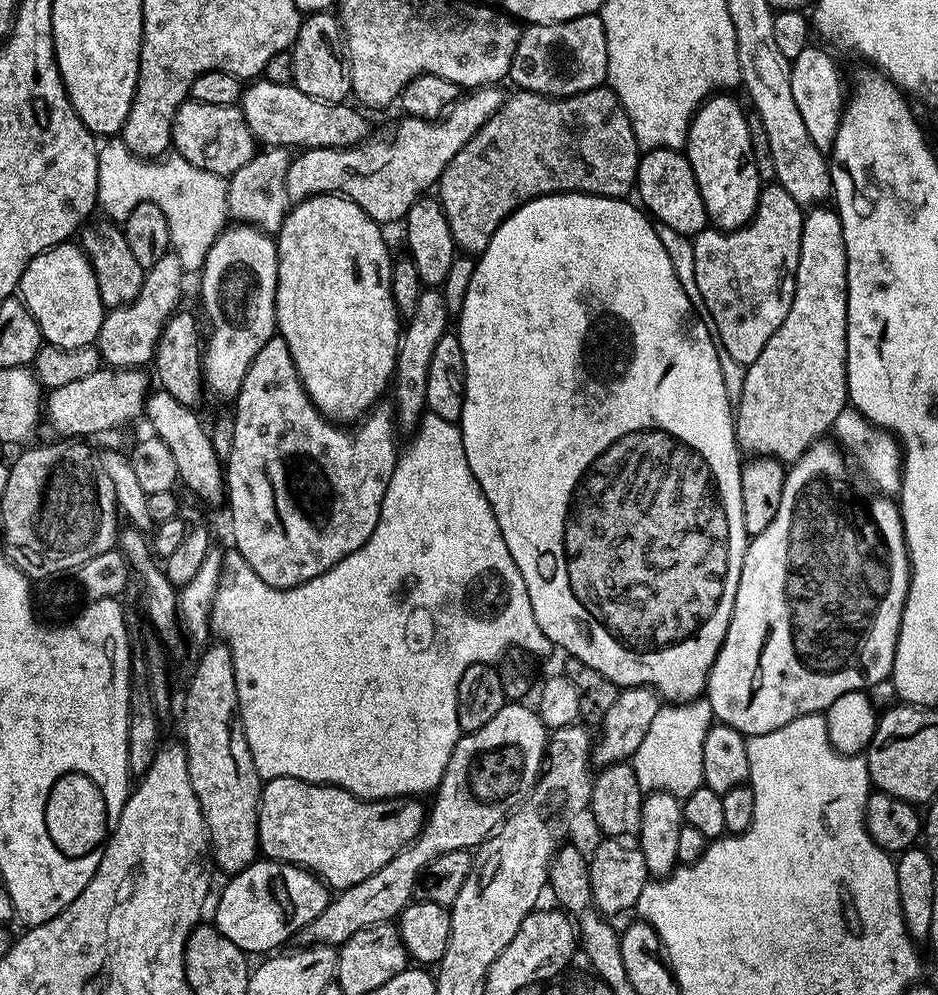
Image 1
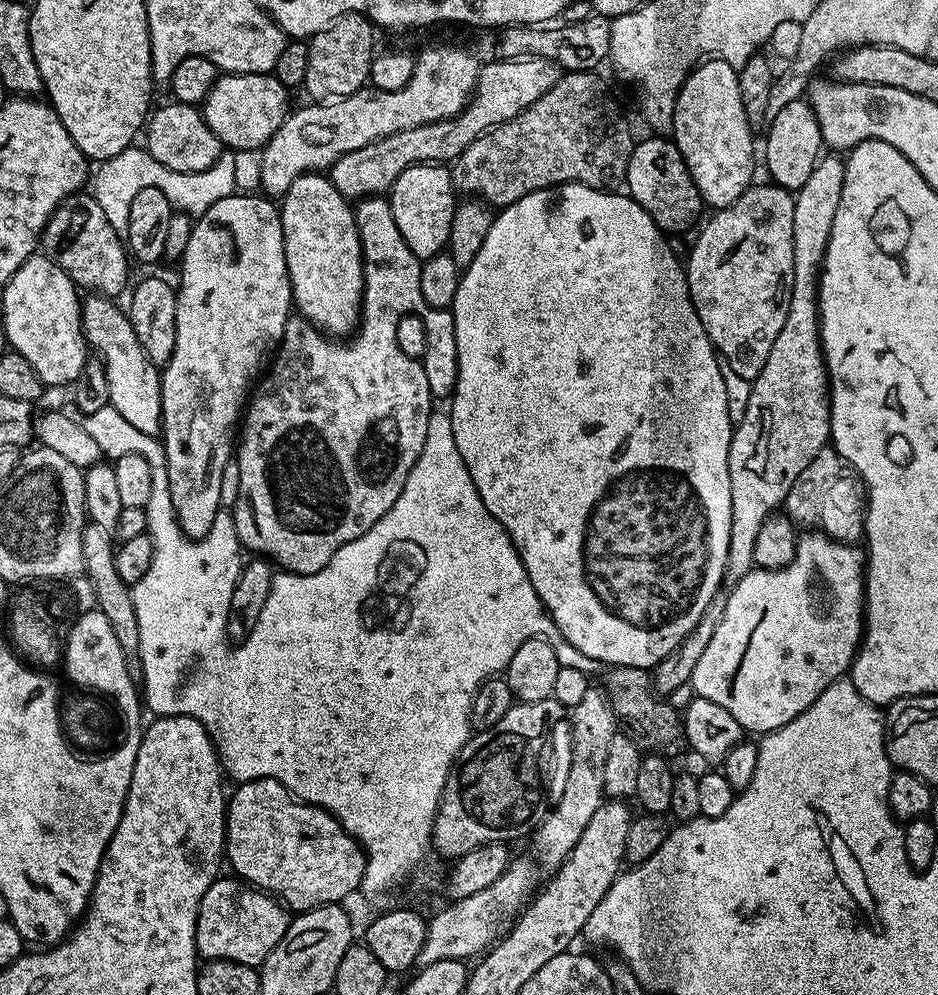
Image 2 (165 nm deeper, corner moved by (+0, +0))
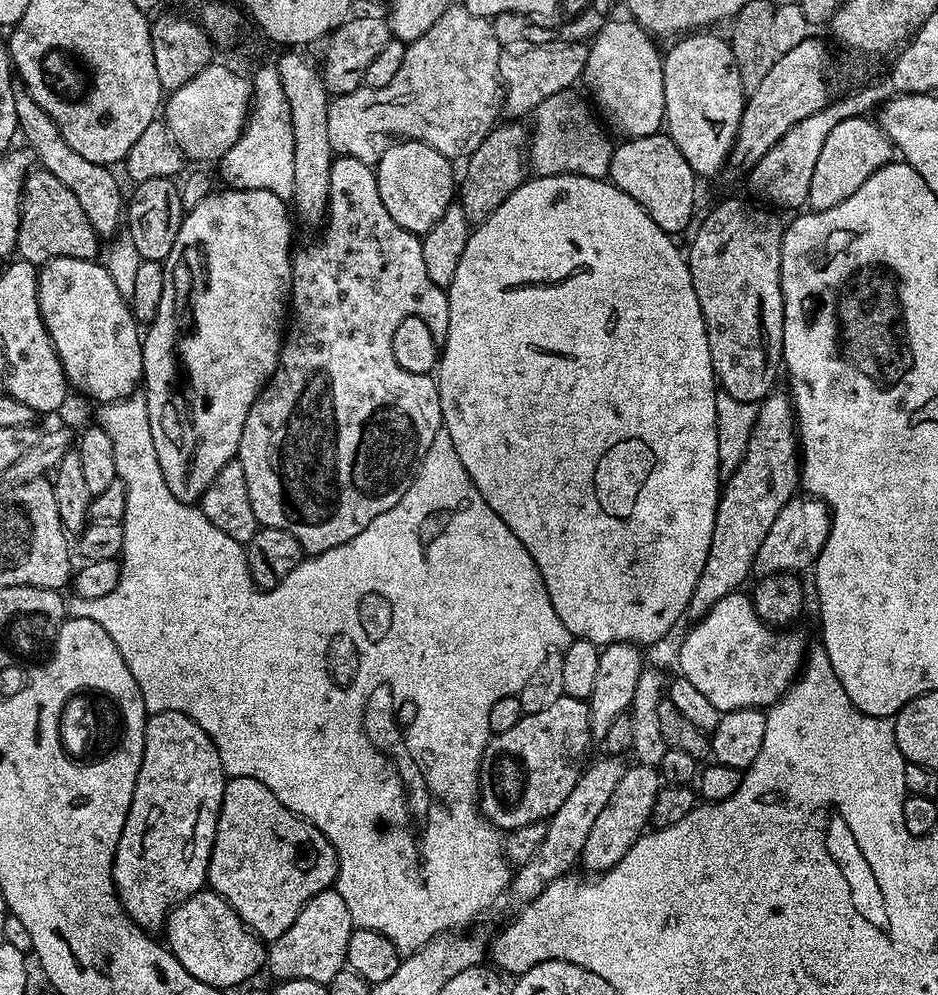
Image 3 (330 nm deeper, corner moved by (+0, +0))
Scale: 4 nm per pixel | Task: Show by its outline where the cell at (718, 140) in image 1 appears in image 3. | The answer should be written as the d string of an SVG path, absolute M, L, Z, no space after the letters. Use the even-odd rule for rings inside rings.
M700 30L677 39L673 43L677 44L662 56L666 135L672 139L674 146L678 146L678 150L682 150L682 158L690 162L693 172L700 178L712 176L715 172L717 175L723 169L738 134L746 99L742 78L738 78L738 66L734 62L731 43L725 37L723 40L720 36L707 36L706 33L707 31Z

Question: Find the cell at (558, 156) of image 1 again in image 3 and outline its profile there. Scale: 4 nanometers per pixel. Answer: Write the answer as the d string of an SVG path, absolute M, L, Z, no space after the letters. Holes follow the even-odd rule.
M576 90L550 94L546 102L536 107L536 121L530 124L530 139L526 153L527 167L531 171L533 168L536 176L585 176L595 180L607 177L614 140L611 140L613 137L606 131L605 125L598 119L589 101L581 96Z

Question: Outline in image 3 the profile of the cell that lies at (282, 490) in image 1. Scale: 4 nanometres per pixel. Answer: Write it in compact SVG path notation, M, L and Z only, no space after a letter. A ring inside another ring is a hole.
M336 156L332 161L332 169L330 170L330 190L328 191L328 211L326 219L323 221L322 229L324 228L324 237L317 242L316 245L304 244L295 249L292 257L292 294L290 297L290 319L286 324L286 335L283 345L280 349L280 361L274 370L274 374L260 390L260 397L254 402L254 406L250 406L250 414L246 414L246 426L242 426L242 442L240 443L240 451L238 459L242 470L246 470L246 486L250 486L250 506L254 506L254 518L257 525L265 528L277 528L278 530L290 530L290 534L294 534L294 538L298 538L300 545L304 547L305 553L315 554L325 552L334 546L342 546L346 542L350 542L350 538L354 538L354 534L362 534L362 530L366 530L366 526L370 526L370 522L374 522L374 518L378 518L378 514L384 514L390 510L401 500L406 490L409 489L410 482L416 476L416 471L420 467L421 460L426 456L426 452L430 450L430 445L434 442L435 435L442 430L443 420L441 418L441 400L438 394L435 377L430 374L412 374L408 370L402 369L395 361L393 352L393 338L395 327L406 317L422 318L422 322L426 322L426 326L430 326L430 330L436 333L437 337L443 338L447 336L450 330L450 302L448 301L447 291L443 288L436 288L434 282L430 282L430 278L426 275L426 265L422 258L422 246L420 245L421 237L415 232L406 230L402 226L398 226L398 222L394 222L394 218L390 218L390 210L386 210L386 206L382 206L382 194L378 194L378 182L376 181L376 173L373 165L362 162L353 156Z

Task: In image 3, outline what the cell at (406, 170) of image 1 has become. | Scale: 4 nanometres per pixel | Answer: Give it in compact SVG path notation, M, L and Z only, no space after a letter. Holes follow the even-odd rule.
M521 42L510 48L500 49L498 70L502 81L502 112L508 118L524 118L527 114L535 113L536 107L550 94L567 92L572 84L581 79L588 57L588 44L570 44L555 42L556 44L528 44Z

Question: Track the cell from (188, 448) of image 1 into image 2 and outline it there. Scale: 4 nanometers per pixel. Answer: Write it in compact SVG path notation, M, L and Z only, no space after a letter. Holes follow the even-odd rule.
M92 294L82 304L82 327L85 341L101 352L105 378L108 381L108 403L126 422L131 422L142 434L159 437L162 432L160 415L160 377L157 365L142 350L128 321L125 309L109 297Z

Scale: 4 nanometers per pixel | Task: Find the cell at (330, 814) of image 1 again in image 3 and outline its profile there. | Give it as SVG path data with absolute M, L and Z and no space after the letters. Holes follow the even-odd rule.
M233 776L224 785L216 837L208 863L207 887L217 892L236 911L238 918L255 936L265 942L282 938L298 918L302 906L336 883L338 858L331 842L309 820L295 816L262 782L254 778Z

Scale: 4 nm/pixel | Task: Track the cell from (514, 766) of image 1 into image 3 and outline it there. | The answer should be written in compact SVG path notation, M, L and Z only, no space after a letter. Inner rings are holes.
M573 696L558 698L546 710L524 715L512 729L495 733L480 763L481 816L497 830L511 830L552 817L574 790L576 763L587 754L591 736L588 705Z

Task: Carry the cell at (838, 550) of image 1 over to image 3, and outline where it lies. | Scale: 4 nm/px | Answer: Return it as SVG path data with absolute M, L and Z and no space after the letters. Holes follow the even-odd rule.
M737 590L726 594L710 611L691 625L692 629L684 636L680 644L679 675L685 676L701 694L706 694L710 702L721 714L733 712L739 708L759 708L767 710L777 700L788 693L796 683L806 659L806 643L796 630L777 630L769 628L758 618L751 599Z

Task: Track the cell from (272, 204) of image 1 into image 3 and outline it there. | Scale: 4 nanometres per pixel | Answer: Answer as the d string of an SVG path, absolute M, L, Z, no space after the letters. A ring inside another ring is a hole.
M459 6L446 10L422 38L411 41L404 49L402 67L391 82L381 88L356 88L328 101L330 118L330 146L336 156L353 156L375 166L393 138L417 140L434 146L438 154L449 158L466 158L490 134L502 112L502 81L498 62L500 43L494 38L491 19L470 14Z

